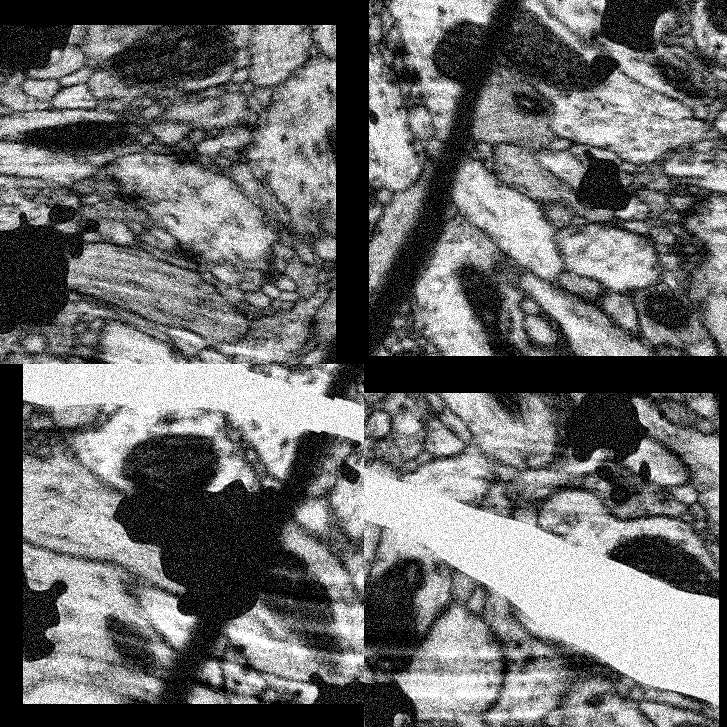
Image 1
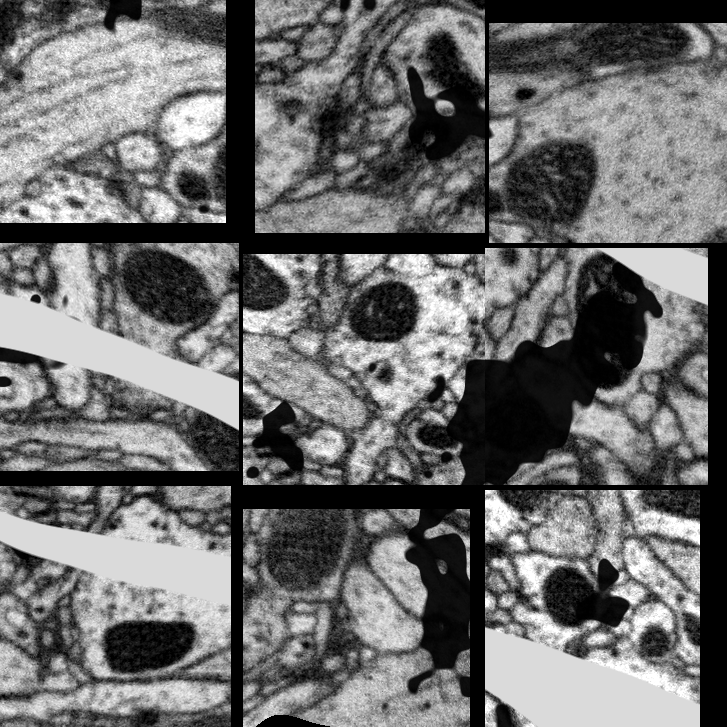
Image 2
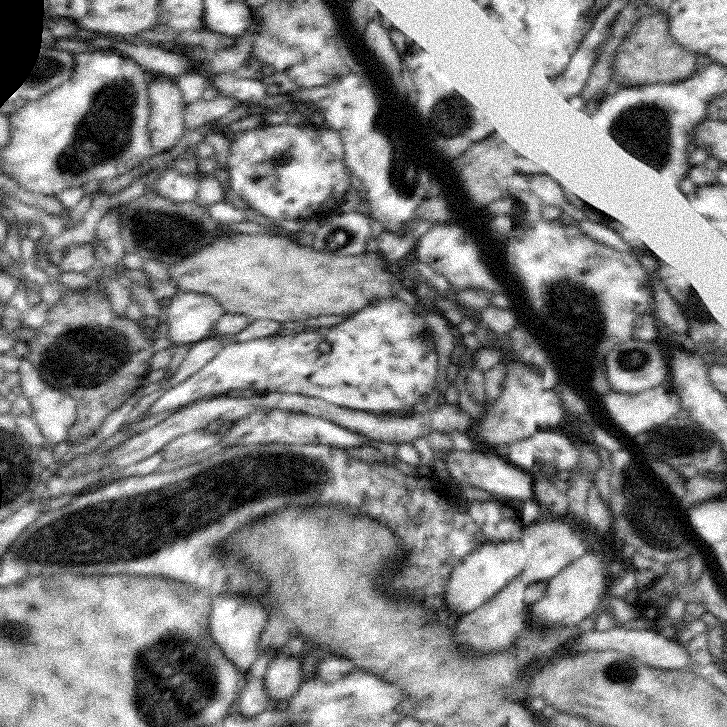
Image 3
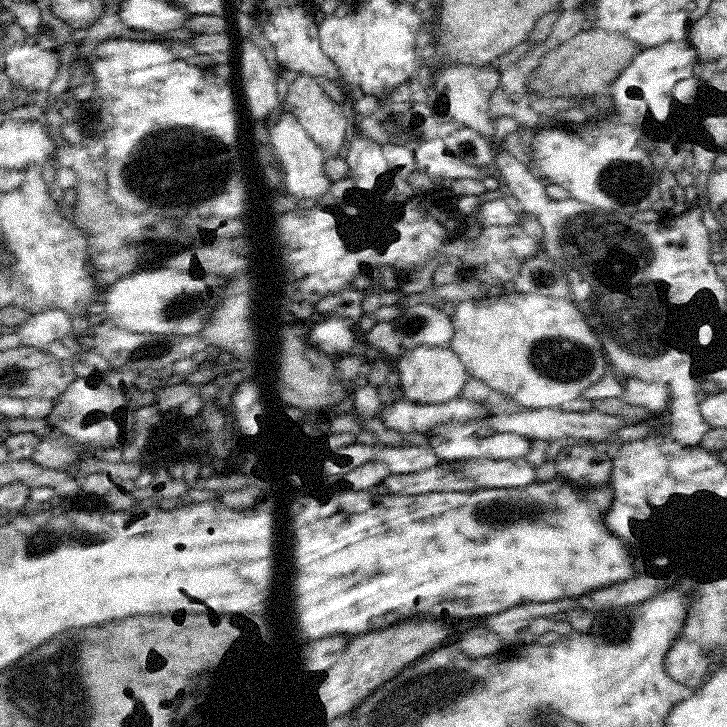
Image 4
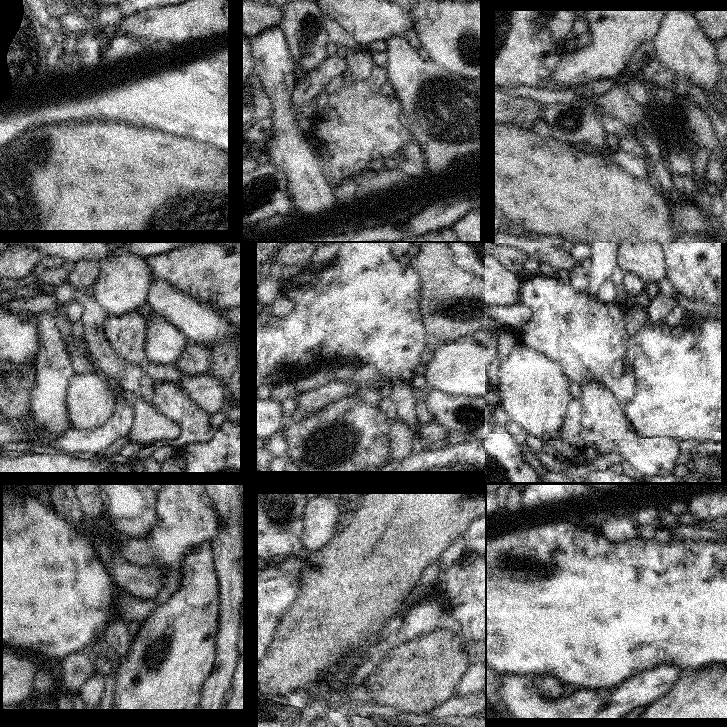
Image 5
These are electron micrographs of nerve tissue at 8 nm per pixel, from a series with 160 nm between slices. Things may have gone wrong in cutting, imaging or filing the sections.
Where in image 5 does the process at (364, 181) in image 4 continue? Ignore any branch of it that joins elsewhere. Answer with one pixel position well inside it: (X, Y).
(290, 148)

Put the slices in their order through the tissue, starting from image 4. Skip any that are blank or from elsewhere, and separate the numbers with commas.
4, 5, 3, 2, 1

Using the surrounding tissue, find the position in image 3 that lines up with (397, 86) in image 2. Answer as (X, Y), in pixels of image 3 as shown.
(151, 153)

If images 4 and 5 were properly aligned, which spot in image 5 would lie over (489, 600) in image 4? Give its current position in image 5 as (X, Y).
(51, 653)

